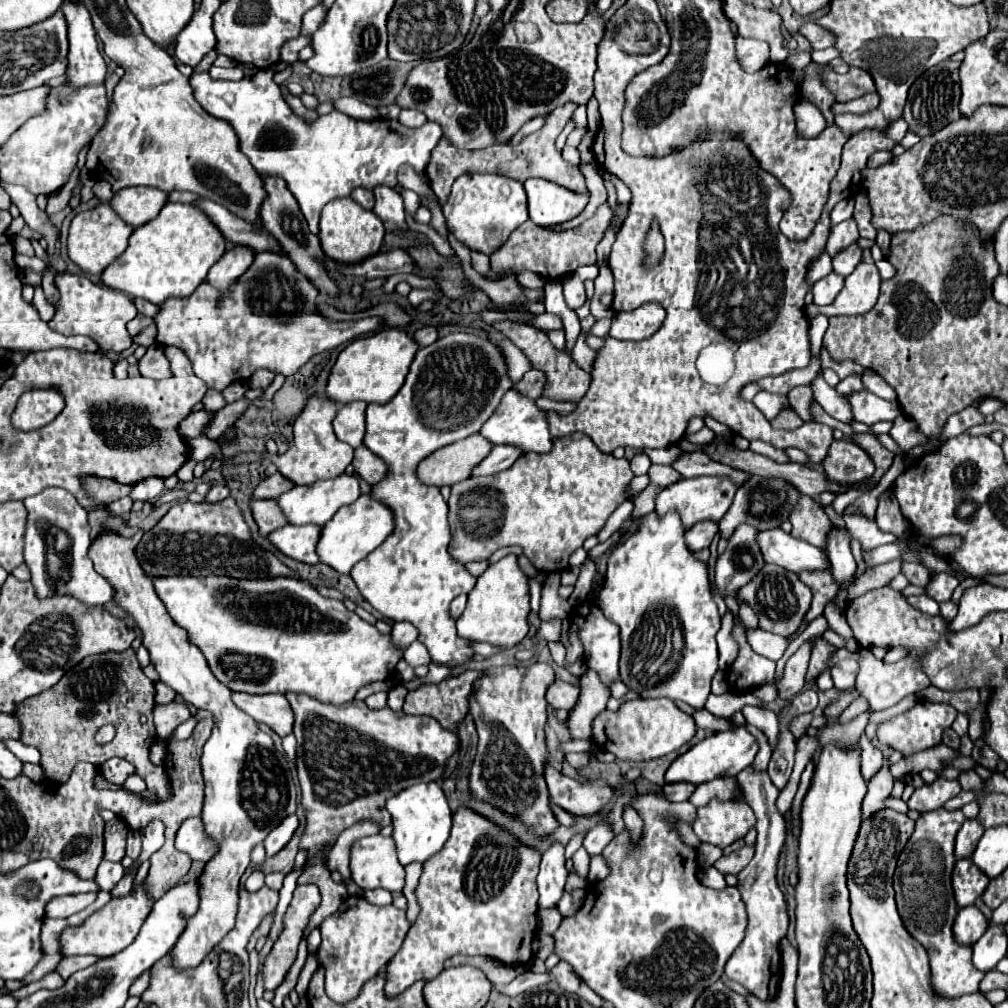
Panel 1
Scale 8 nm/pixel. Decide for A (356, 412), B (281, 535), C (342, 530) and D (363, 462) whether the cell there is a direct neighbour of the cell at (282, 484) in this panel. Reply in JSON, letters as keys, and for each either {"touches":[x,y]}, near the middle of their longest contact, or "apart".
{"A":"apart","B":"apart","C":"apart","D":"apart"}

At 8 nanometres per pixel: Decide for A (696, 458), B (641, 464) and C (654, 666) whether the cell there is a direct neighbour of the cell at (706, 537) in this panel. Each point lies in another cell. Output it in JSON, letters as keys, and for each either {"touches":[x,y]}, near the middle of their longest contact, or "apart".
{"A":"apart","B":"apart","C":{"touches":[686,542]}}

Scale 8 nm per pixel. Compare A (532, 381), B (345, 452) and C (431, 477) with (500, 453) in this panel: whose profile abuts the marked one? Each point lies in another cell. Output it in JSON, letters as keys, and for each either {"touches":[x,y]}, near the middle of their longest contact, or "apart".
{"A":"apart","B":"apart","C":{"touches":[482,460]}}

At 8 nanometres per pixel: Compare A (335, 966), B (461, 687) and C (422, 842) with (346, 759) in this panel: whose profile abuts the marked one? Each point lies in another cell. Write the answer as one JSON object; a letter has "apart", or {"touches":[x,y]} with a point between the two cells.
{"A":{"touches":[335,911]},"B":{"touches":[434,719]},"C":{"touches":[400,791]}}

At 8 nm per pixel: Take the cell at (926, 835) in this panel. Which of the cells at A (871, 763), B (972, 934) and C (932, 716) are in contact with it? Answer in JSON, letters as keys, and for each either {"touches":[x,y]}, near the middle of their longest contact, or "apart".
{"A":"apart","B":{"touches":[953,932]},"C":"apart"}

